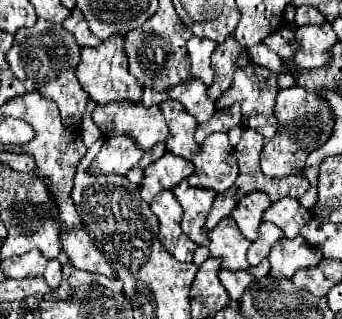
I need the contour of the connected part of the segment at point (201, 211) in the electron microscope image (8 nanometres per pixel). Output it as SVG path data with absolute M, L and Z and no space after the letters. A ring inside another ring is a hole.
M182 180L174 190L176 190L176 200L184 208L184 216L182 216L184 234L198 246L208 246L210 238L208 238L208 232L204 230L204 224L206 224L206 216L208 216L212 204L214 204L216 192L210 192L204 188L194 188L186 180Z

